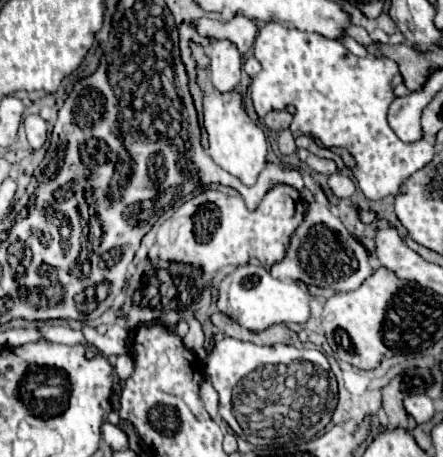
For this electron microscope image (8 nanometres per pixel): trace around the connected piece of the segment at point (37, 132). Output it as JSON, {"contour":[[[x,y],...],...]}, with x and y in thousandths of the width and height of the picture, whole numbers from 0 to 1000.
{"contour":[[[86,249],[59,254],[54,258],[54,280],[59,280],[59,298],[63,298],[68,319],[77,328],[90,328],[108,306],[108,271],[104,271],[104,263],[90,258]]]}

